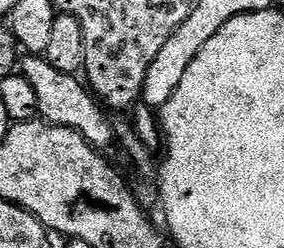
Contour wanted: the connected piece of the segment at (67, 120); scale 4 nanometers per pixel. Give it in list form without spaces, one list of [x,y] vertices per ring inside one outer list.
[[[30,54],[24,55],[18,61],[17,68],[27,79],[29,86],[33,86],[33,90],[37,93],[39,116],[46,123],[60,125],[62,128],[69,128],[81,133],[93,148],[101,152],[105,152],[105,149],[111,144],[114,145],[112,121],[107,120],[103,114],[104,109],[89,91],[88,85],[78,75],[57,70],[57,66],[53,66],[43,56]]]

